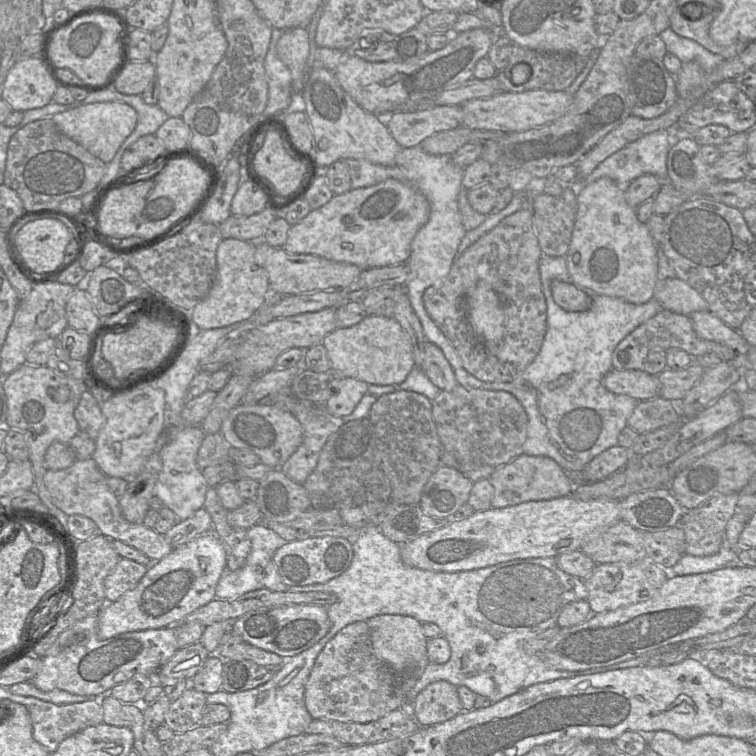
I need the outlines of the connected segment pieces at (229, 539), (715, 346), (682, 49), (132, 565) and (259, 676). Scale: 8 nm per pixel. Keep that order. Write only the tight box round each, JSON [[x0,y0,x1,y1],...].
[[203,487,251,571],[612,309,737,371],[659,27,724,73],[104,558,148,603],[222,659,280,692]]

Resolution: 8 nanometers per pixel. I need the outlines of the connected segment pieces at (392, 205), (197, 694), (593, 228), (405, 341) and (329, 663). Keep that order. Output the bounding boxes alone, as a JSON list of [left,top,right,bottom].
[[283,178,430,270],[165,688,207,733],[566,177,658,304],[321,315,416,385],[304,621,417,723]]

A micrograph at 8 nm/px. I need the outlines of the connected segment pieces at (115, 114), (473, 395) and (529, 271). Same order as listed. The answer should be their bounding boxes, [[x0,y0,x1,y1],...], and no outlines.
[[51,102,137,163],[432,384,528,482],[422,207,547,382]]

